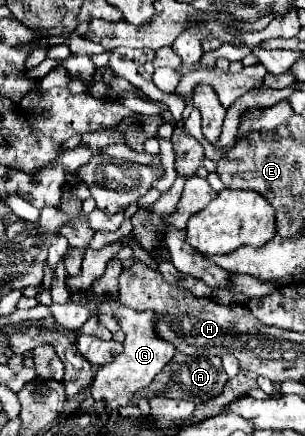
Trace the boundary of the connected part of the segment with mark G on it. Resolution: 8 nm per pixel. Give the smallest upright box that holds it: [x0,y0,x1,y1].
[91,305,175,411]

